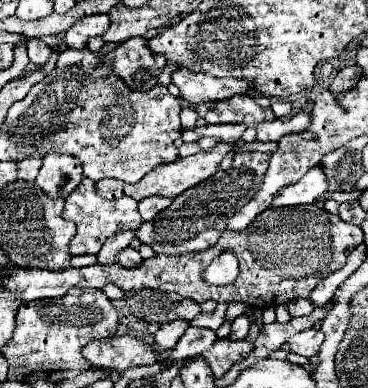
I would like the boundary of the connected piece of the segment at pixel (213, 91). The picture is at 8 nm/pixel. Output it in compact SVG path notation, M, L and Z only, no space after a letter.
M186 68L172 74L172 84L180 90L180 98L192 104L200 104L206 100L224 100L250 90L250 84L246 80L210 78L206 74L194 74Z

